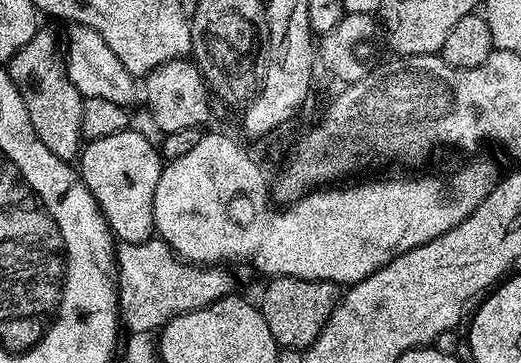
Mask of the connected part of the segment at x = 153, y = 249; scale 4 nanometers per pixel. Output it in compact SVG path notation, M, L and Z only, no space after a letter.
M158 238L146 240L143 244L120 243L115 250L115 267L119 290L119 312L122 325L128 333L162 330L170 320L177 318L182 312L201 310L236 291L234 278L223 269L226 267L192 264L180 258L166 242Z

